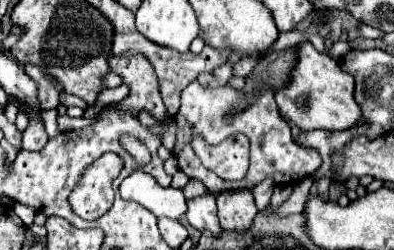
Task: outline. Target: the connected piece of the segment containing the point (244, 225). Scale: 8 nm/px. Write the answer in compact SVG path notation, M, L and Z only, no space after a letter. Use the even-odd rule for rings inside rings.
M251 189L221 191L217 195L217 207L219 207L221 227L229 231L249 229L249 225L257 215L257 205Z

